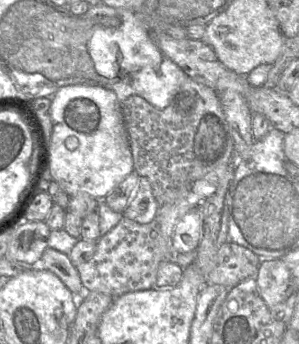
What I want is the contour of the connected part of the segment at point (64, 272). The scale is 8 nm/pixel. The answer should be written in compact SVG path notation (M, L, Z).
M47 247L37 264L37 268L49 270L58 276L77 298L79 295L85 297L85 291L89 291L85 289L80 274L66 254Z

